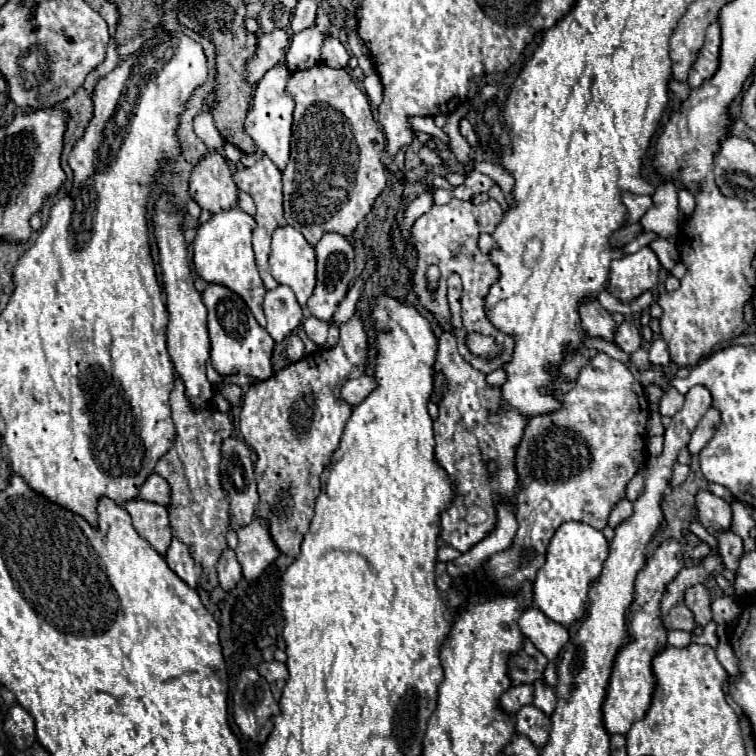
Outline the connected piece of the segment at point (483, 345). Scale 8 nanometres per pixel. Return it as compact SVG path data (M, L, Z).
M469 334L469 350L473 352L473 354L477 354L477 356L485 356L485 358L489 358L489 356L495 356L497 352L499 352L499 346L497 346L497 342L493 340L493 338L489 338L489 336L479 336L479 334Z

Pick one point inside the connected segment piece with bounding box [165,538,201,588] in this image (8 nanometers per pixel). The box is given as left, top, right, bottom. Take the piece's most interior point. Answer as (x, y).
(179, 560)

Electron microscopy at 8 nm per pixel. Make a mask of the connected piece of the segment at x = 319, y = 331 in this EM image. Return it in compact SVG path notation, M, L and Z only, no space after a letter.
M309 316L309 318L305 318L305 320L303 320L303 330L307 332L307 336L309 336L315 344L323 346L323 344L325 344L325 340L327 340L329 324L327 324L327 322L323 322L323 320L317 320L317 318L313 318L313 316Z

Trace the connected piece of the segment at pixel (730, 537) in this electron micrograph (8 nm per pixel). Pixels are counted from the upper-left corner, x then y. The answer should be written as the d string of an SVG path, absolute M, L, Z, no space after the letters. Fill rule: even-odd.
M719 532L715 534L715 538L719 540L719 554L725 562L725 568L737 574L737 560L741 560L743 554L743 540L733 532Z

